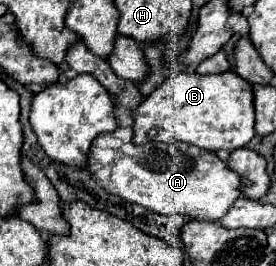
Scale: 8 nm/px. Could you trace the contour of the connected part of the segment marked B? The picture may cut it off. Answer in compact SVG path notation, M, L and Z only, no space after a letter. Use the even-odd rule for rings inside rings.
M223 52L205 58L197 72L177 72L157 86L133 112L133 144L153 142L187 142L203 150L237 150L255 136L253 94L247 80L229 70ZM221 72L221 74L217 74ZM209 74L209 76L201 76Z

